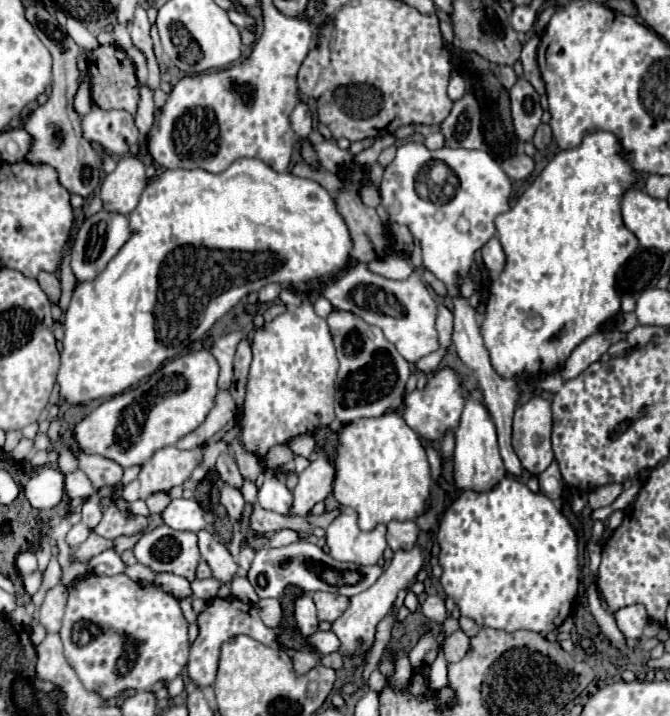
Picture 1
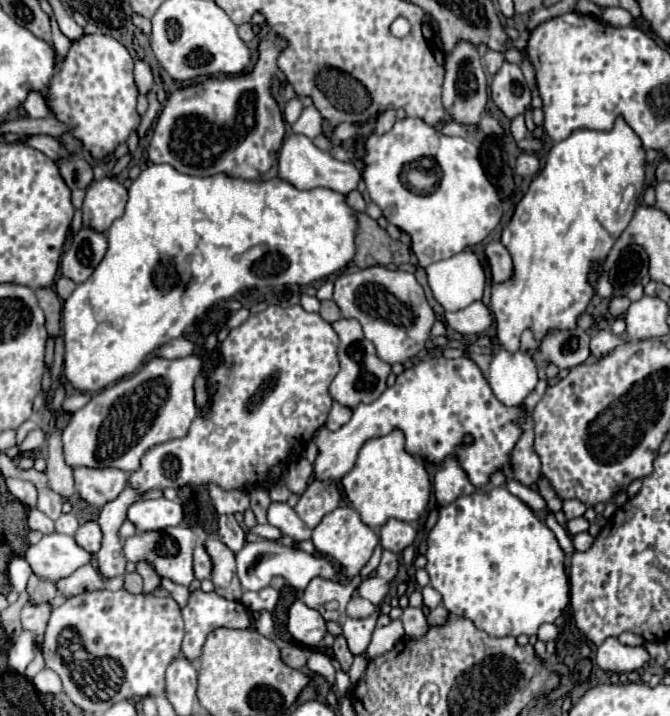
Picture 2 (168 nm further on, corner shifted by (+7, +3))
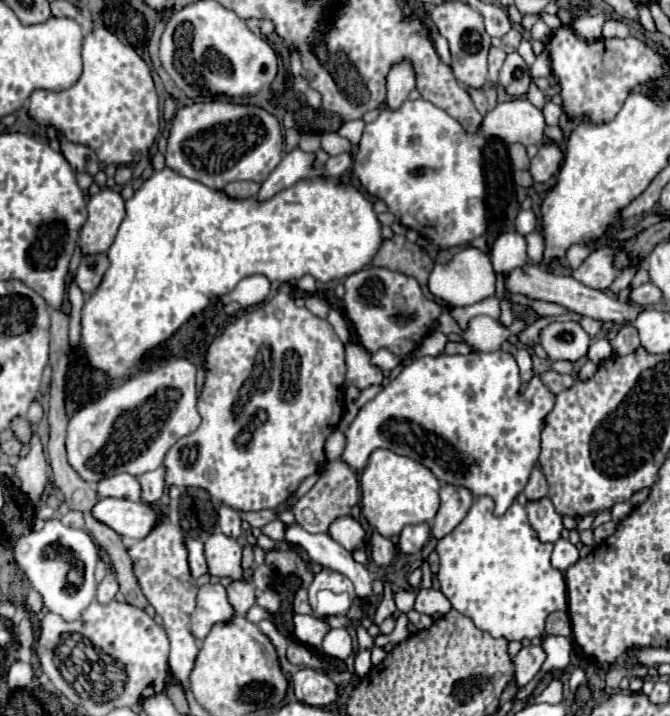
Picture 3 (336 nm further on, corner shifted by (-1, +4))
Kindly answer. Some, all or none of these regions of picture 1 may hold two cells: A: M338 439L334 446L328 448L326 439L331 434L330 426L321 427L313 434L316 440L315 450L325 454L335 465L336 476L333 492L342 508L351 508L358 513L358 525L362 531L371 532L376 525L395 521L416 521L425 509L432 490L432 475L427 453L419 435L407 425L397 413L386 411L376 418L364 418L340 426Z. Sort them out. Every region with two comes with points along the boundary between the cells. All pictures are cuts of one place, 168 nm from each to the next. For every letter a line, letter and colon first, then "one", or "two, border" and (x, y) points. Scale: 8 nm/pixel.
A: one

